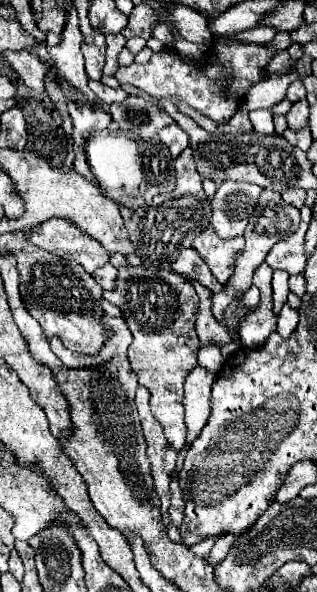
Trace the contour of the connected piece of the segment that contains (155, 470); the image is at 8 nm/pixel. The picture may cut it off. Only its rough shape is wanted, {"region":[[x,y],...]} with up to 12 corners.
{"region":[[136,390],[136,406],[148,442],[154,488],[162,514],[170,506],[170,478],[178,452],[150,414],[150,392]]}

